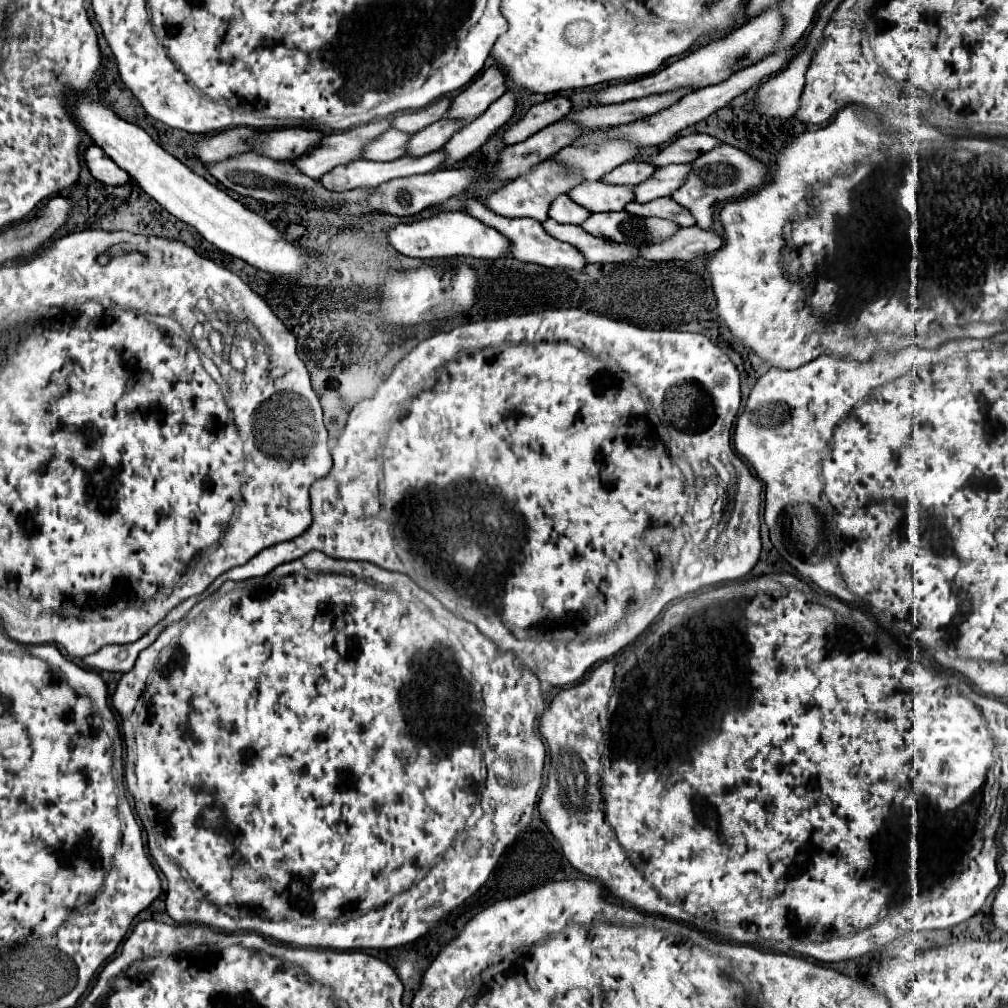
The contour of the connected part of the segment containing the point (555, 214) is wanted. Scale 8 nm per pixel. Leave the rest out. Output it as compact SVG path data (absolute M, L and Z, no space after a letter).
M559 195L557 199L553 199L553 203L549 205L549 217L555 219L557 223L583 223L591 213L583 207L579 207L577 203L573 203L567 195Z

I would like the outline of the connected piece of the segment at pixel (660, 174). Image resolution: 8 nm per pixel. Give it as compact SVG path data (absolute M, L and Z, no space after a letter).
M689 165L657 167L655 173L649 179L645 179L645 183L639 183L637 187L633 187L635 201L637 203L647 203L651 199L671 195L685 181L689 169L691 169Z

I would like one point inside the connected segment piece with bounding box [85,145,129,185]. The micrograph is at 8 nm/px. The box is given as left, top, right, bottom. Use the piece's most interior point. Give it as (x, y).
(102, 168)

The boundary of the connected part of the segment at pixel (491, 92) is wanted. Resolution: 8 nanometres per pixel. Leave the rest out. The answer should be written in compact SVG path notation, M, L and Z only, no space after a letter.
M491 67L485 73L481 73L475 81L471 81L457 97L453 97L445 117L457 121L473 121L503 93L505 77L499 69Z

